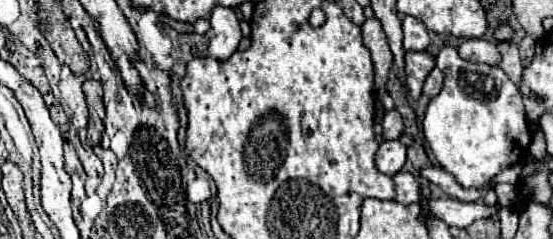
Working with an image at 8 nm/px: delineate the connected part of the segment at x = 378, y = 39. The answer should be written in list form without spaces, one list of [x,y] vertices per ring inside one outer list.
[[[367,19],[361,25],[361,33],[363,33],[363,43],[371,51],[371,57],[373,57],[373,65],[375,65],[375,89],[377,89],[377,97],[381,97],[385,93],[387,73],[389,73],[393,55],[389,51],[383,27],[381,27],[381,23],[377,19]]]

